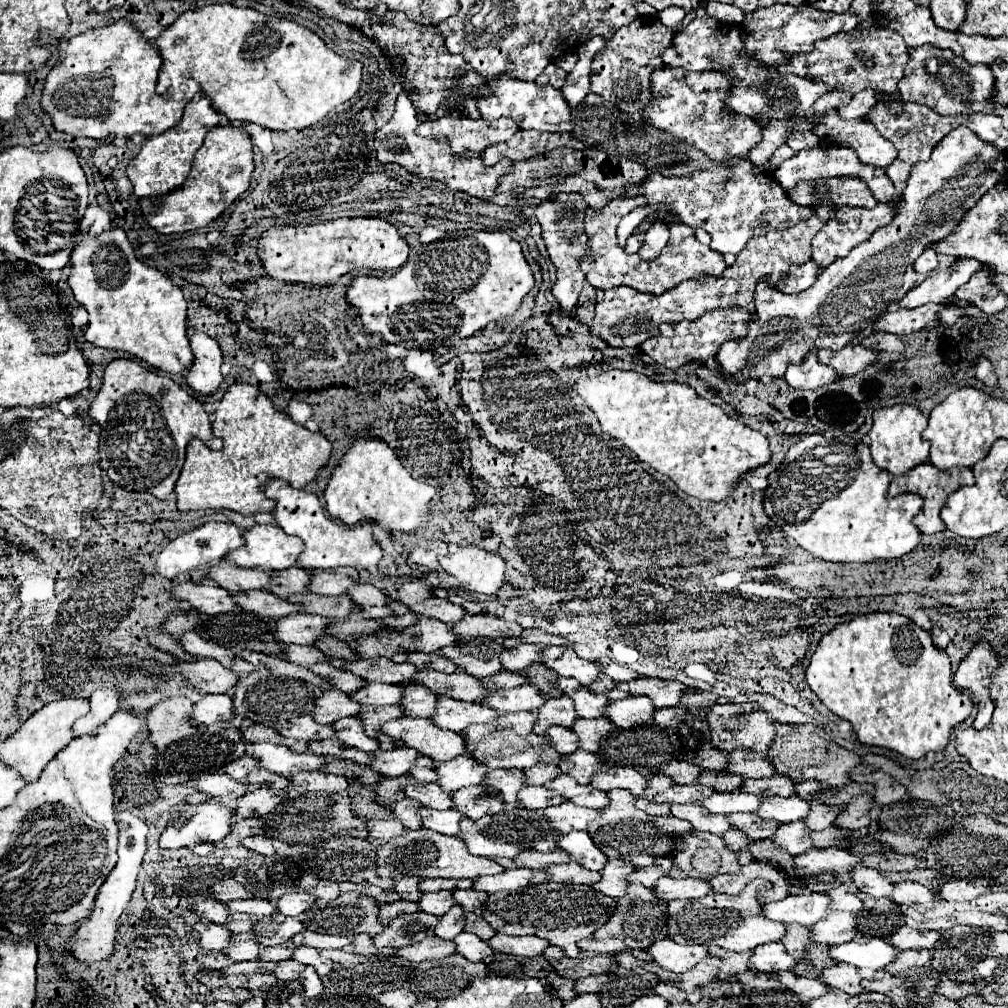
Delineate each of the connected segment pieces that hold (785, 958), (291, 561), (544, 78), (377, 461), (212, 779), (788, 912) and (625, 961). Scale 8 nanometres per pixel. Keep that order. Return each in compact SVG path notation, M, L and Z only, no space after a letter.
M768 942L758 948L754 948L750 958L750 968L756 968L760 972L780 972L780 970L794 970L798 960L794 960L782 942Z
M266 524L266 526L252 526L244 532L242 536L246 540L244 546L240 546L238 550L232 550L230 554L226 554L226 562L234 562L236 566L242 568L260 568L260 570L282 570L282 568L290 568L296 564L298 554L304 550L304 544L298 536L288 536L280 526L274 524Z
M550 64L546 66L546 70L536 78L538 84L550 84L554 88L562 88L564 84L564 78L566 78L566 72L562 68L558 68L556 64Z
M356 438L332 468L324 490L326 510L344 524L378 522L386 530L414 532L428 518L428 502L434 496L434 486L418 482L400 464L398 454L380 438Z
M224 768L212 774L208 772L200 775L198 780L190 780L182 785L191 786L199 792L204 792L204 794L218 796L230 808L234 808L236 798L244 796L250 790L250 782L246 782L246 778L244 780L232 780L232 776L228 776L224 772Z
M790 894L784 900L764 904L764 916L778 922L798 922L804 926L814 926L830 910L828 894Z
M618 952L616 954L616 958L618 958L618 962L624 966L624 968L646 968L648 972L652 972L652 966L650 964L646 964L646 962L640 962L638 958L634 958L630 952Z

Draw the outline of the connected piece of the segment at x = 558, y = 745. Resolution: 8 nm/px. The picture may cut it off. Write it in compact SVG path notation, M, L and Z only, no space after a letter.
M552 726L546 736L552 740L554 748L560 754L572 754L578 748L578 736L570 730L570 728L562 728L562 726Z

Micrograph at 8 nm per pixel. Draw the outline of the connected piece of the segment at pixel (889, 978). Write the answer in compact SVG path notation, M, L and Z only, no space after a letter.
M920 966L907 971L890 974L880 968L880 970L870 970L870 968L858 968L860 974L860 984L866 990L872 992L882 992L894 1002L916 1002L916 1004L928 1004L930 998L934 996L938 984L944 980L940 972L936 972L932 966Z

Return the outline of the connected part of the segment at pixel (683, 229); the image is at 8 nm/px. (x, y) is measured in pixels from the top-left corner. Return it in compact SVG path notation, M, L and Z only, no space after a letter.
M644 196L618 198L612 204L604 206L602 210L590 210L586 214L586 234L588 234L590 246L592 246L592 260L582 262L580 266L582 266L582 272L586 274L586 280L594 288L610 290L610 288L616 288L616 286L630 286L638 292L662 294L662 292L674 288L676 284L680 284L682 280L698 278L700 274L712 274L712 276L722 274L722 270L726 268L722 254L710 250L708 246L702 246L695 236L694 229L678 220L677 216L671 214L670 210L665 209L663 204L658 206L658 210L668 216L668 228L670 228L670 234L672 234L664 248L665 252L662 252L652 264L642 262L640 256L636 256L636 254L626 254L616 242L616 228L620 224L620 218L626 216L636 206L646 206Z

